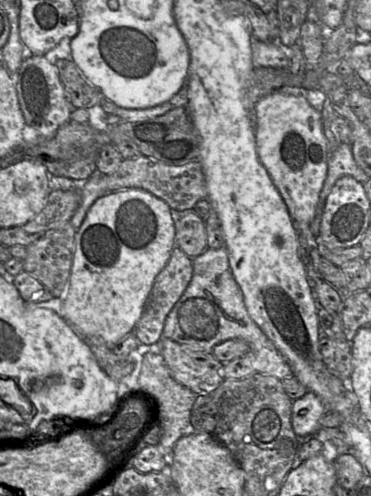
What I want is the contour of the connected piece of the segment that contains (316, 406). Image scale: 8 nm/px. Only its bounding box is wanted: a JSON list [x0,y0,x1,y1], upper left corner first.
[291,391,326,437]

